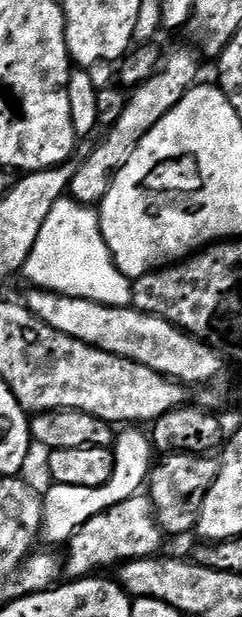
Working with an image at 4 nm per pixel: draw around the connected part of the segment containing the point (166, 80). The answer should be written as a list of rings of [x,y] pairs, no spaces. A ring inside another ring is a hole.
[[[191,46],[188,47],[176,47],[169,55],[167,52],[157,67],[156,74],[128,95],[128,104],[126,109],[122,109],[122,117],[118,117],[114,127],[107,128],[105,135],[108,136],[100,144],[97,142],[90,157],[83,159],[77,166],[70,188],[71,198],[80,203],[99,205],[106,197],[116,172],[124,168],[130,153],[138,149],[142,137],[146,137],[146,133],[150,133],[150,129],[154,129],[154,125],[158,125],[158,121],[162,121],[162,117],[166,117],[166,113],[170,113],[170,109],[178,105],[178,101],[182,101],[187,91],[197,86],[201,56]]]

